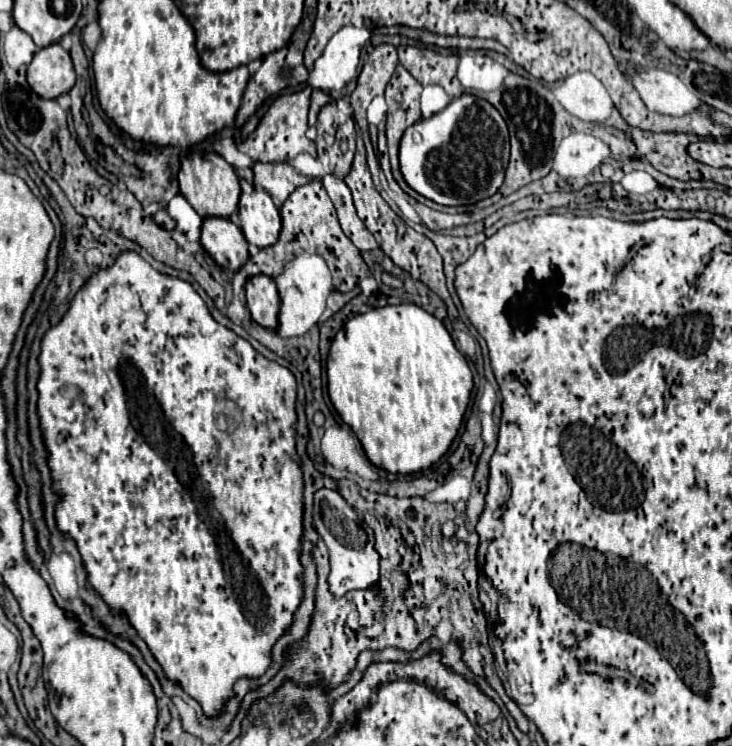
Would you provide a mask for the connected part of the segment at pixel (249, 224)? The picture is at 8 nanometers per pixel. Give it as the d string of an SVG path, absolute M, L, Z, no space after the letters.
M253 189L239 199L239 221L245 239L255 247L269 247L281 231L279 209L265 189Z

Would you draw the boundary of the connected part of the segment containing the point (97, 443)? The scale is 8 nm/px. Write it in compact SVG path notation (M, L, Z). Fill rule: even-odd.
M119 253L119 257L115 259L115 263L107 269L99 269L99 273L95 273L95 277L91 277L91 281L87 281L87 285L83 285L83 289L79 289L75 293L75 297L69 303L69 309L65 311L65 315L61 317L61 321L55 327L49 327L47 333L41 339L41 353L37 357L39 361L39 381L37 381L37 391L39 391L39 401L37 401L37 415L39 415L39 427L43 433L43 443L49 451L49 459L47 463L51 465L51 479L53 479L53 491L55 495L59 495L61 499L55 505L55 521L57 521L57 531L67 535L69 539L75 541L79 555L83 559L85 571L87 571L87 581L89 585L95 589L95 593L111 607L113 615L127 615L131 627L139 633L139 637L147 643L147 647L151 649L153 657L157 659L157 663L161 665L165 677L173 683L179 683L183 687L183 691L187 695L191 695L203 709L203 713L207 717L219 717L225 711L225 703L227 699L235 697L233 685L235 681L247 677L247 679L259 679L265 675L267 671L267 661L271 661L271 649L275 645L277 639L281 639L289 627L293 625L293 615L299 609L305 589L303 589L303 565L301 565L301 549L303 549L303 467L301 467L301 457L297 453L297 411L295 411L295 401L297 401L297 379L295 375L287 369L281 367L275 361L265 359L261 353L257 353L253 349L253 345L249 341L245 341L243 337L239 337L235 331L219 325L205 301L199 297L199 293L193 289L191 283L179 279L179 277L171 277L165 273L155 271L143 257L139 257L139 253Z

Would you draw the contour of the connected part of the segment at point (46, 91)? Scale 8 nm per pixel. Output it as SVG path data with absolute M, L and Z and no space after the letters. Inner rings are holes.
M53 43L39 49L27 67L31 89L43 99L57 99L75 85L75 69L69 53Z

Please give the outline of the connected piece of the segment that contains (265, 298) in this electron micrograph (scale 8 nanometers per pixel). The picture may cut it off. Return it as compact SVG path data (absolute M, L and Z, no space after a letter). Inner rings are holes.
M267 275L249 277L245 293L247 293L247 309L251 311L253 321L259 323L261 327L275 329L279 313L279 295L275 281Z

